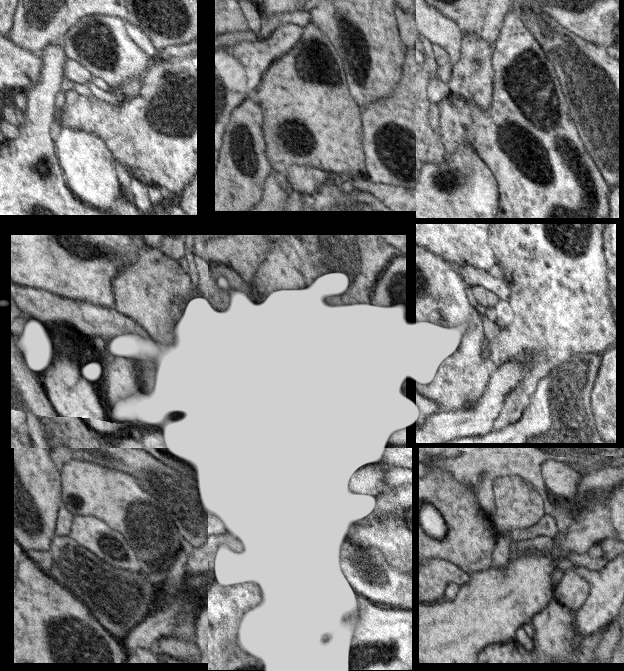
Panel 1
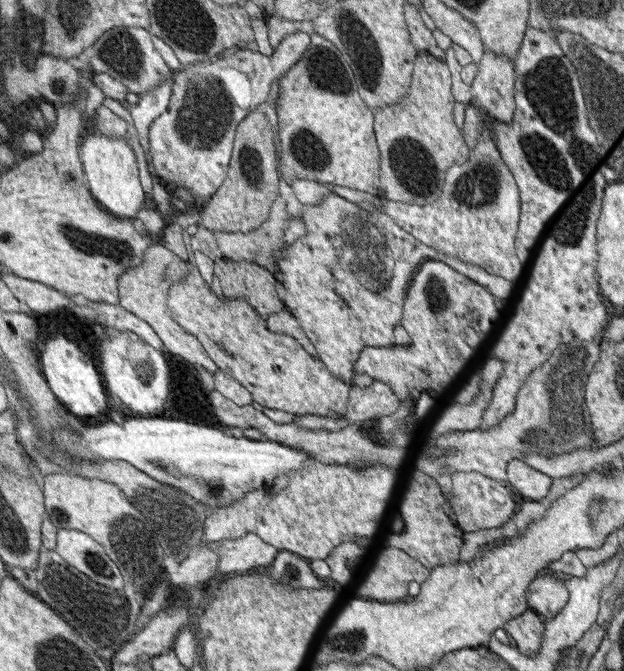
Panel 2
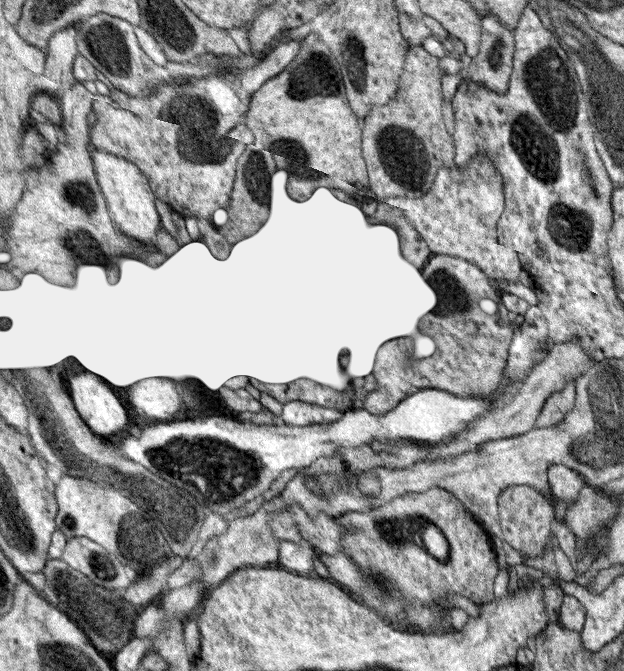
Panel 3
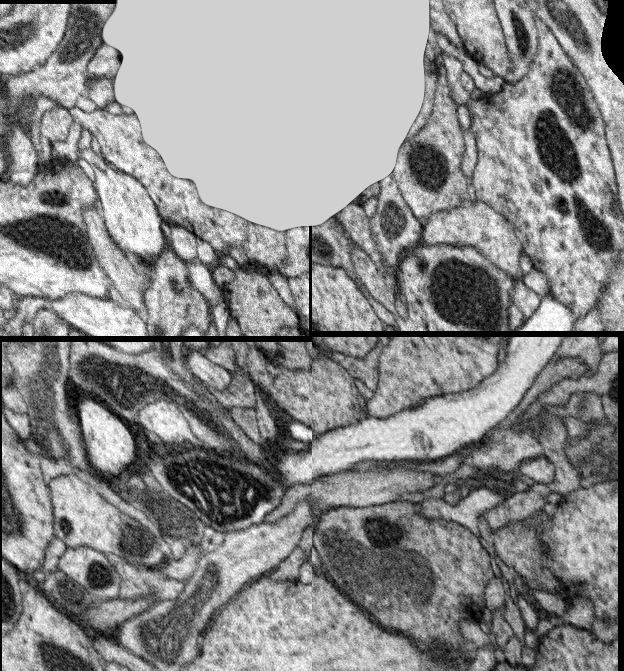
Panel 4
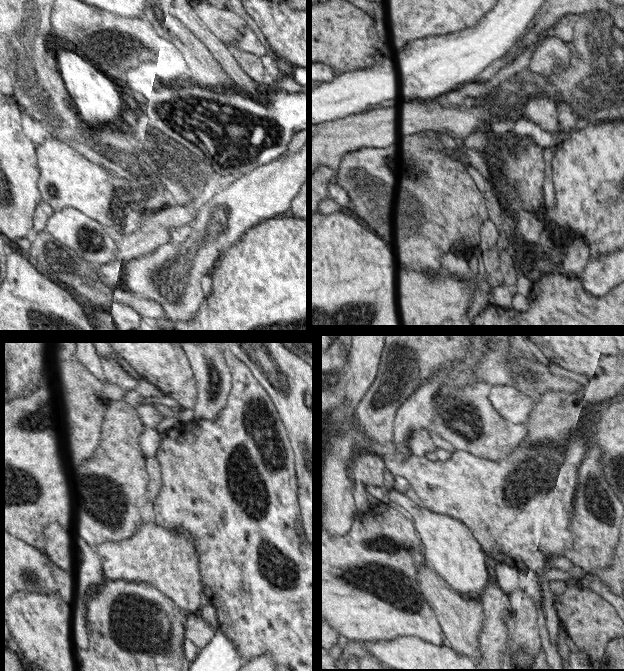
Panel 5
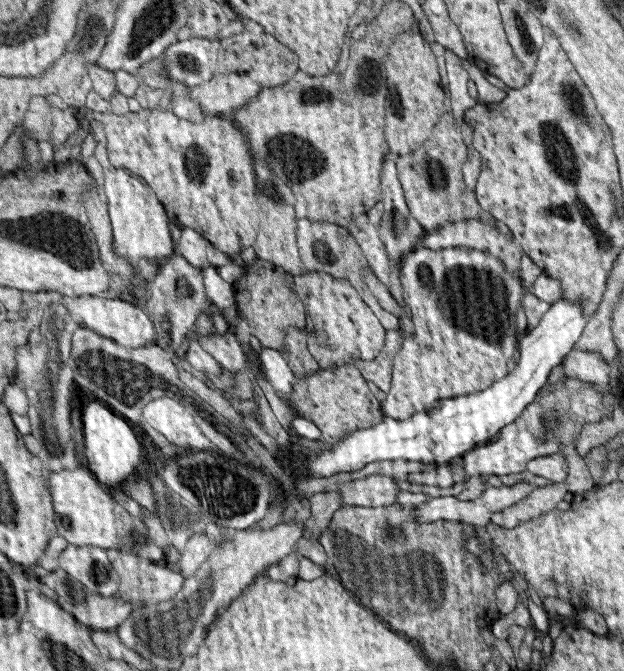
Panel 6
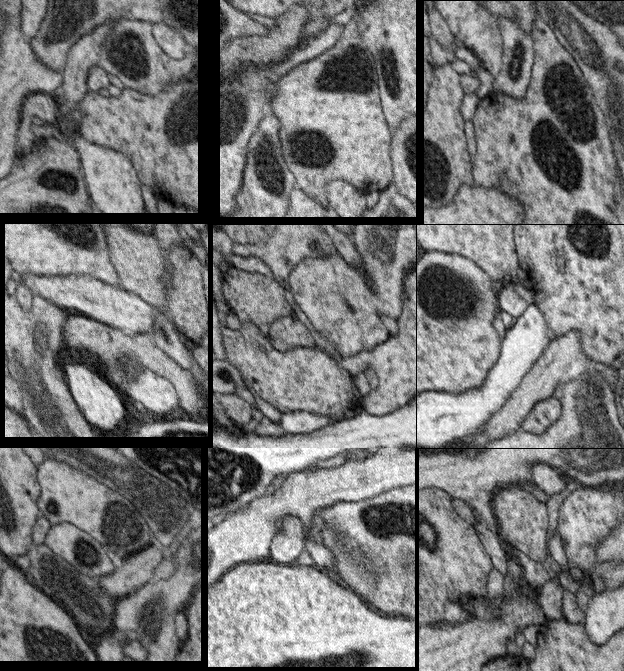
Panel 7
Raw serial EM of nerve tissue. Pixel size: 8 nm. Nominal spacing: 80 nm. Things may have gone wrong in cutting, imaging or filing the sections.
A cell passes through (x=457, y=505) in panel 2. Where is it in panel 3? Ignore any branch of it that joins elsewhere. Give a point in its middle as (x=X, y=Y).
(x=527, y=522)

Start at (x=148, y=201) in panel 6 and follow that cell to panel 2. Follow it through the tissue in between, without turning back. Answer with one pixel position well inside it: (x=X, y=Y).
(x=111, y=167)

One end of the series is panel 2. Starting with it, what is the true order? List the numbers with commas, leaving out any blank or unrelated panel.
2, 1, 3, 7, 5, 4, 6

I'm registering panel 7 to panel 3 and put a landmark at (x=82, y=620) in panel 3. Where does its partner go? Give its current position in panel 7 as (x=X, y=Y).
(x=64, y=603)

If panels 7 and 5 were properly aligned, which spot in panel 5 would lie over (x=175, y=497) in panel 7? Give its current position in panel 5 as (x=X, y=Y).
(x=190, y=158)

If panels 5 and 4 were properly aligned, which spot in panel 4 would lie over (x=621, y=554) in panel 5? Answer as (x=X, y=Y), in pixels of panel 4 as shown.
(x=282, y=240)

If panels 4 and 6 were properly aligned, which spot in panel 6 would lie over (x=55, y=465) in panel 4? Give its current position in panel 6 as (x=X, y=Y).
(x=53, y=459)

